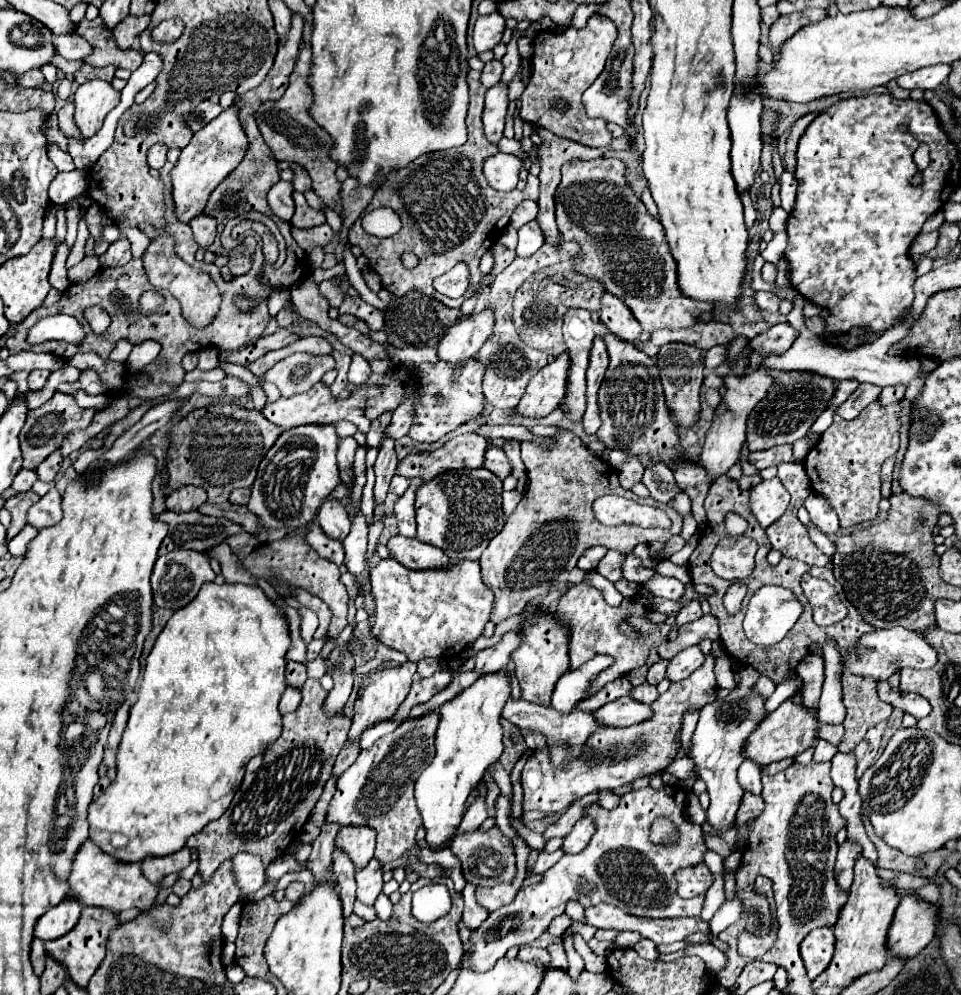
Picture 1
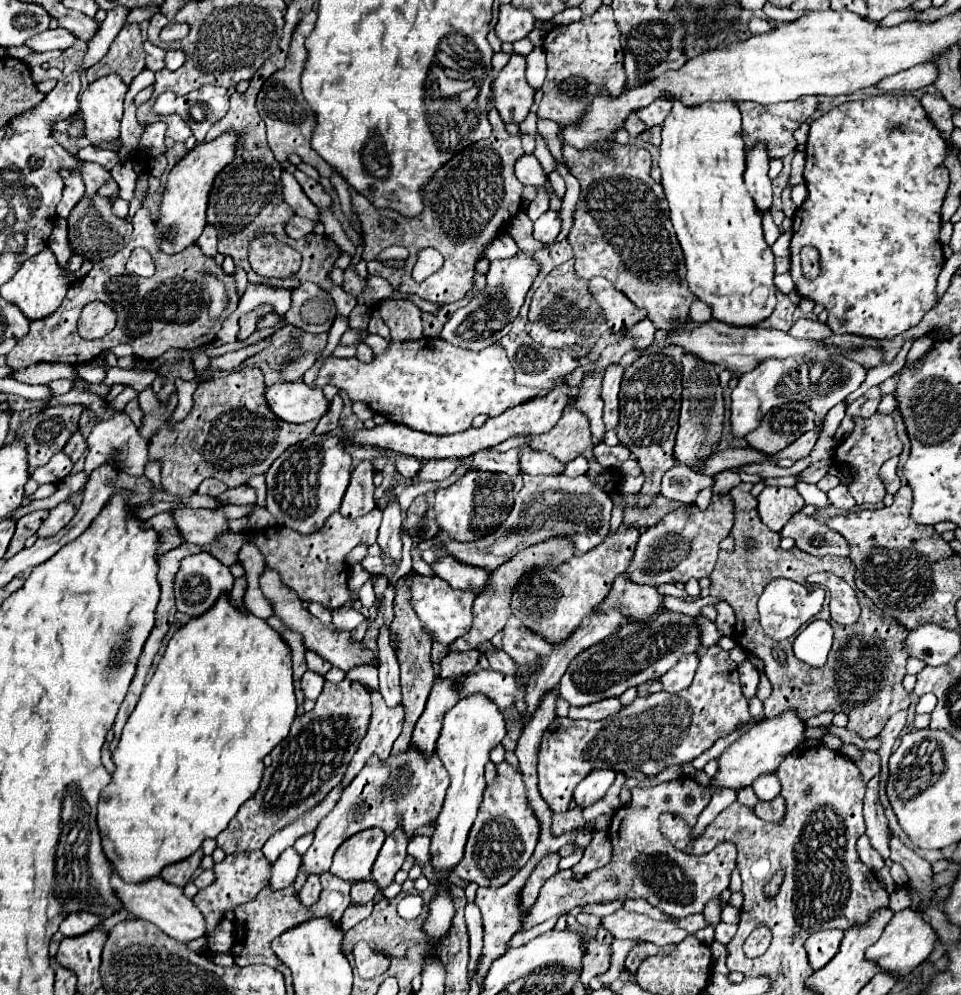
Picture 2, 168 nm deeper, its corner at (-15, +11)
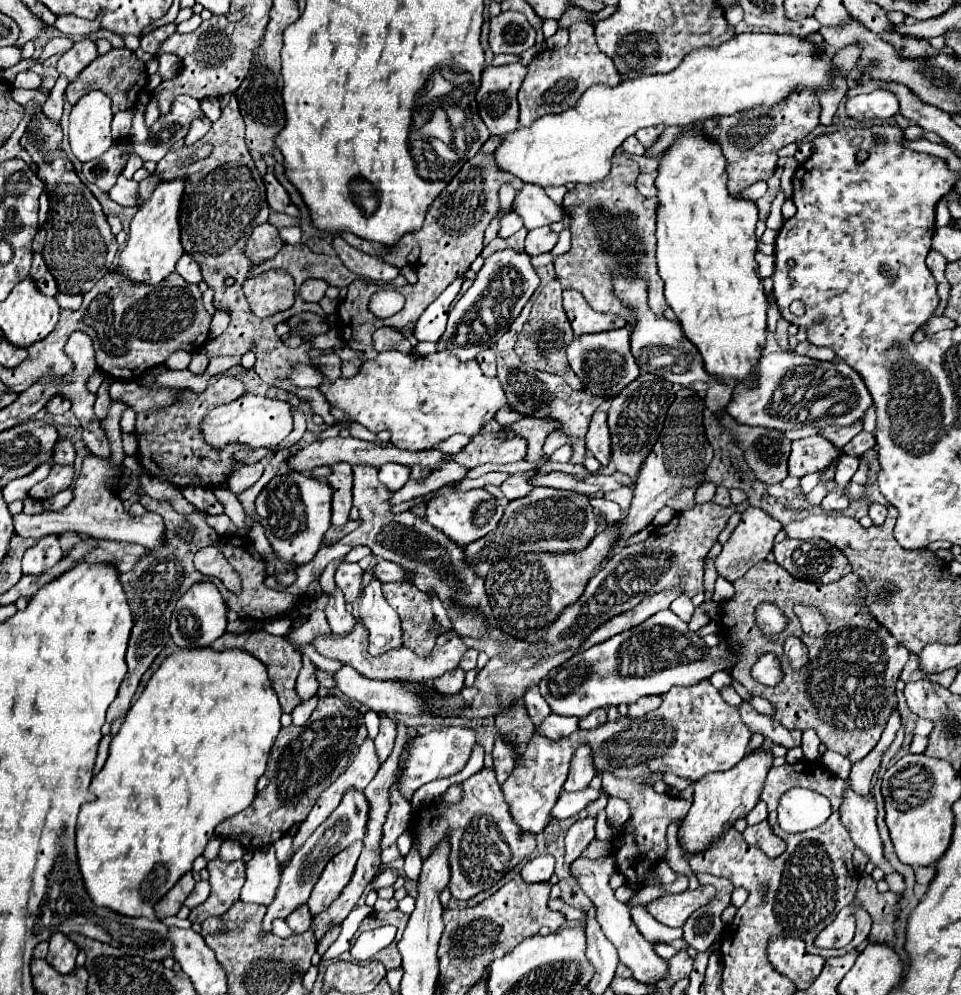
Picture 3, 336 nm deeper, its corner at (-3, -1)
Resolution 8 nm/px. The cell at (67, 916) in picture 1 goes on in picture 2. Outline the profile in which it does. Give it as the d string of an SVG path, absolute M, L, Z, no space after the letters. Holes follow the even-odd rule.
M75 911L75 913L69 913L59 931L65 935L65 937L77 937L77 935L83 935L87 931L91 931L93 927L97 927L101 923L101 919L95 915L95 913L89 913L89 911Z

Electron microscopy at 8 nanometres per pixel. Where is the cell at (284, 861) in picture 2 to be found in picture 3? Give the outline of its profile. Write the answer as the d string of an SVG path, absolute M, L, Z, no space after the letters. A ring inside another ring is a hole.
M273 845L257 849L253 853L253 859L247 863L247 881L241 889L241 899L245 903L269 905L279 885L279 877L281 871Z

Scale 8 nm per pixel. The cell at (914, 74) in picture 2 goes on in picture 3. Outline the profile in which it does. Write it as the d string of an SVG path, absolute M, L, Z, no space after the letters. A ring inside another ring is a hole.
M885 89L871 91L867 95L857 95L847 101L845 111L847 117L863 123L867 119L889 119L897 113L897 101L893 93L887 93Z

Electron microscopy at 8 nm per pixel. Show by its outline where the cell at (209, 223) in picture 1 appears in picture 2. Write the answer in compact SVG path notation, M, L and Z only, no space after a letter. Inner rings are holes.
M207 225L203 229L203 233L201 233L201 237L197 239L197 243L199 243L199 247L203 249L205 255L215 257L215 253L217 253L217 227L215 225Z

